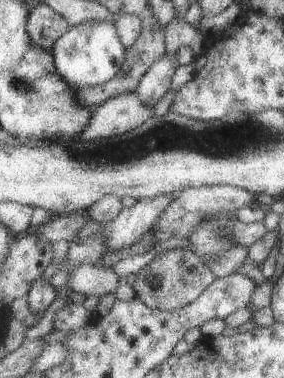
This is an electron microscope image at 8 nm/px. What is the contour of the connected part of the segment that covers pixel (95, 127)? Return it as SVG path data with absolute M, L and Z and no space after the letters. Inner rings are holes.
M134 91L111 98L100 106L93 106L91 112L93 112L93 118L91 118L89 126L74 141L93 142L109 137L125 136L130 131L141 126L143 122L147 122L149 118L152 118L153 114L155 114L155 108L145 106Z

